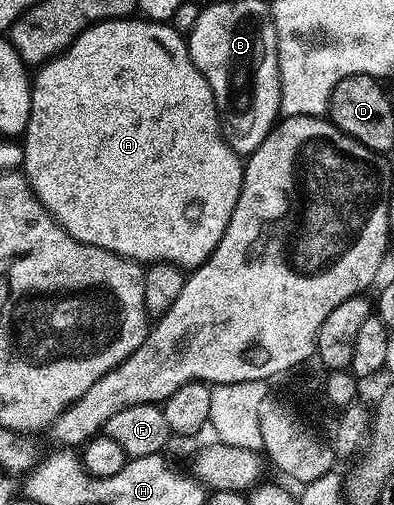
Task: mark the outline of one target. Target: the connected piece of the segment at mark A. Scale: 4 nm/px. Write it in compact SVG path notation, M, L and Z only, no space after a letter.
M136 18L101 20L97 24L89 25L62 54L42 65L42 67L36 71L39 73L34 73L31 81L31 113L29 114L29 122L27 123L27 131L24 132L21 137L23 146L23 162L21 168L26 175L27 183L31 185L32 191L35 192L35 197L43 203L49 215L73 238L77 238L86 244L97 246L101 250L109 250L113 254L124 256L126 260L150 262L152 264L175 264L178 268L184 270L194 270L200 268L209 257L211 257L213 250L217 246L217 242L221 242L221 238L225 234L225 226L229 226L229 218L233 218L233 210L237 206L237 198L241 194L244 161L241 159L240 153L233 151L233 149L223 141L223 133L219 127L219 112L215 108L213 90L209 90L209 82L205 82L201 70L197 70L197 66L191 60L191 51L187 48L187 40L184 39L180 33L176 32L170 23L156 22L146 18L135 19Z

